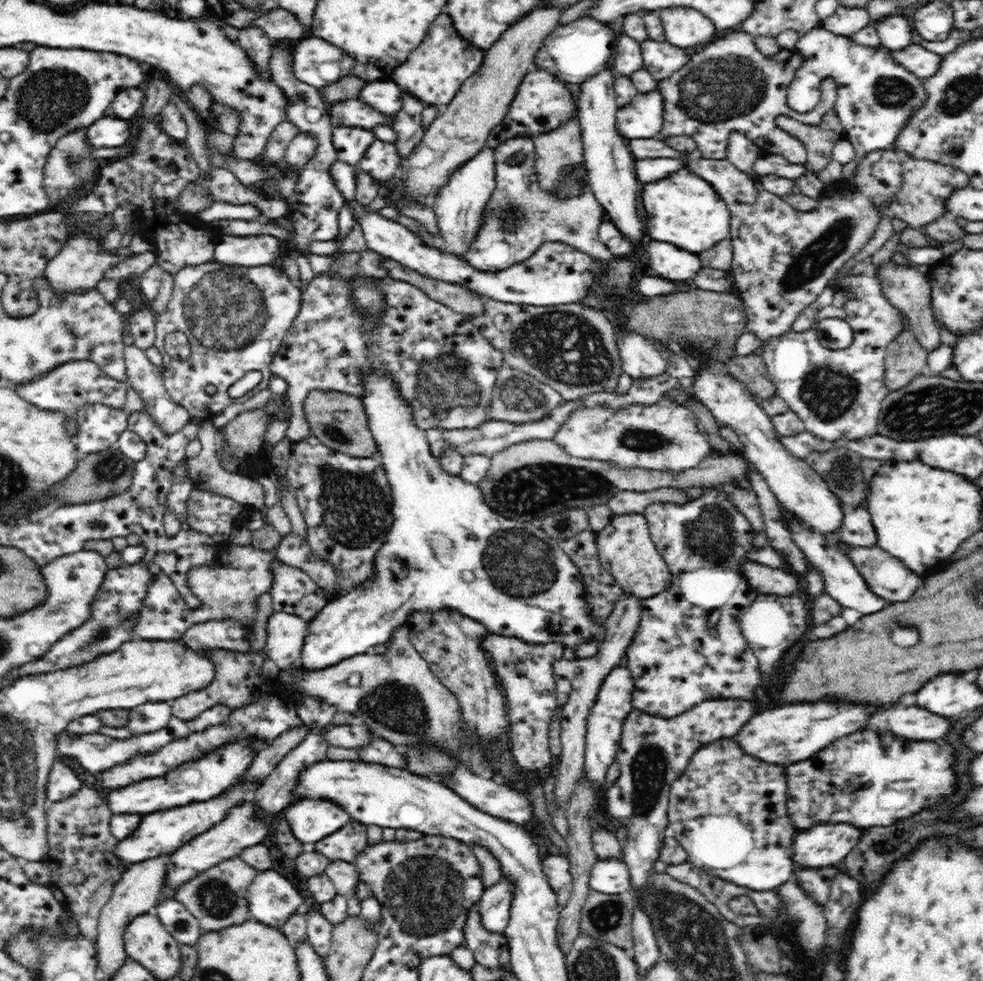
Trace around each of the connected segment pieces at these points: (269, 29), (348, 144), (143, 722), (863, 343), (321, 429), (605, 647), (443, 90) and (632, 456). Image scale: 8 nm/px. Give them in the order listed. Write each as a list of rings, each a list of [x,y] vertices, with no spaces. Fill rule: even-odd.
[[[272,7],[270,11],[260,15],[257,22],[274,43],[292,44],[292,40],[302,38],[302,34],[306,32],[296,15],[280,7]]]
[[[339,126],[332,129],[332,142],[340,161],[357,166],[377,138],[372,130]]]
[[[142,704],[129,709],[126,727],[132,737],[154,732],[168,725],[172,715],[168,704]]]
[[[864,273],[847,275],[840,279],[834,290],[832,304],[824,306],[819,319],[838,318],[850,323],[850,318],[846,318],[842,312],[842,306],[846,300],[852,300],[852,298],[866,300],[872,306],[872,314],[868,318],[852,318],[853,340],[850,346],[840,350],[824,348],[816,337],[815,326],[806,332],[790,331],[782,336],[776,336],[775,339],[770,339],[761,346],[761,358],[766,364],[771,379],[776,384],[777,393],[788,403],[790,410],[802,419],[806,431],[818,439],[826,440],[832,444],[844,441],[850,443],[877,435],[878,418],[880,418],[880,410],[882,410],[880,406],[888,392],[883,383],[884,356],[886,356],[888,343],[905,330],[907,323],[903,313],[884,297],[882,282],[876,273],[872,276],[867,276]]]
[[[314,390],[303,402],[303,413],[310,435],[316,437],[324,446],[353,457],[375,456],[376,441],[372,439],[372,432],[368,429],[363,401],[358,397],[338,391]]]
[[[622,596],[616,601],[613,611],[606,619],[604,628],[604,637],[598,646],[598,654],[592,658],[568,660],[561,658],[554,662],[554,674],[556,677],[564,677],[571,682],[571,691],[568,700],[561,708],[561,751],[557,758],[560,774],[556,784],[556,795],[561,807],[567,805],[570,796],[577,788],[583,776],[583,762],[586,750],[586,734],[588,728],[588,716],[592,712],[592,706],[596,704],[596,698],[600,694],[602,682],[606,680],[608,674],[620,664],[625,650],[631,644],[633,636],[637,631],[640,622],[640,607],[642,599],[635,596]]]
[[[443,10],[432,22],[432,28],[422,44],[408,55],[408,60],[402,66],[394,70],[392,80],[404,90],[410,90],[418,98],[426,100],[426,104],[446,106],[456,97],[463,82],[478,72],[484,56],[484,50],[457,34],[452,16]]]
[[[667,398],[660,400],[654,406],[648,406],[648,408],[632,404],[626,410],[616,410],[616,412],[609,410],[609,408],[580,408],[566,422],[567,424],[557,433],[554,440],[564,447],[564,451],[568,452],[569,455],[578,458],[612,461],[622,467],[638,466],[675,473],[696,466],[700,460],[712,452],[706,436],[700,434],[696,430],[696,426],[690,422],[690,410],[680,408],[675,402],[670,402]]]

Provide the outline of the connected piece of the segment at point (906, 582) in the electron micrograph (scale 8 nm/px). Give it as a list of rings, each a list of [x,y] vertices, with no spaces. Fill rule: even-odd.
[[[848,545],[848,556],[857,566],[858,571],[865,582],[868,583],[868,587],[872,589],[872,592],[890,603],[899,603],[910,599],[916,590],[924,584],[924,576],[912,573],[912,570],[906,568],[903,562],[900,562],[900,560],[878,546],[874,548],[858,548],[857,546]]]

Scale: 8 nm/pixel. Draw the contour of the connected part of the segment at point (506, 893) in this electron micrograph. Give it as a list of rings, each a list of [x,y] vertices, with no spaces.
[[[501,875],[495,885],[485,889],[478,904],[485,930],[502,933],[508,927],[512,907],[512,883]]]

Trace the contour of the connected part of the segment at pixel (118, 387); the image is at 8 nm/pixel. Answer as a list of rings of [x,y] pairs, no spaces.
[[[70,360],[66,364],[52,368],[46,375],[32,379],[26,383],[16,383],[15,391],[20,397],[48,411],[62,411],[68,415],[67,432],[69,436],[76,436],[75,412],[82,408],[84,403],[102,403],[112,408],[122,408],[128,394],[129,383],[119,381],[106,375],[98,364],[90,360]]]

